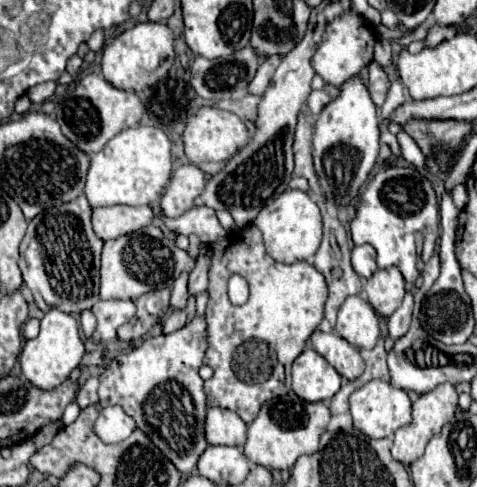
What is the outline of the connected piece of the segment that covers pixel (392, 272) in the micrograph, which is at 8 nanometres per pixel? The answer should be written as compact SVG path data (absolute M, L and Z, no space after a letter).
M390 266L386 270L376 270L366 280L364 290L374 310L380 316L390 316L402 304L402 298L406 294L404 276L396 266Z

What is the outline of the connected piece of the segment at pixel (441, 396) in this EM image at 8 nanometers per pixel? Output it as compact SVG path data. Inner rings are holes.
M438 384L434 390L418 396L418 400L412 404L412 422L408 426L402 426L394 436L392 456L402 462L404 466L410 466L414 460L418 460L424 454L424 448L428 440L442 430L442 426L454 416L458 406L458 392L452 384Z

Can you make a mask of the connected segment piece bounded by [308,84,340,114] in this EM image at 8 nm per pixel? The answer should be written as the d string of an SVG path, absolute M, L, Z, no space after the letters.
M326 84L322 90L314 90L314 92L308 96L308 108L310 108L310 112L312 112L312 114L320 114L322 108L324 108L326 104L330 104L338 94L340 94L340 90L338 90L336 86L328 86L328 84Z

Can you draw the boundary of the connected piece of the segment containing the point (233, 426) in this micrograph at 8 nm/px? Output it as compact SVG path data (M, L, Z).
M208 408L204 430L208 444L242 446L246 440L246 424L236 412L226 408Z

